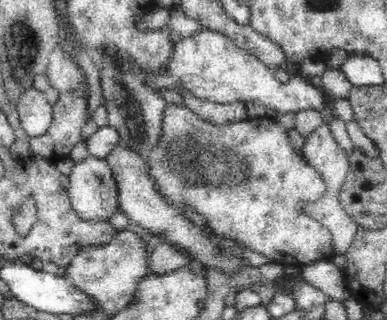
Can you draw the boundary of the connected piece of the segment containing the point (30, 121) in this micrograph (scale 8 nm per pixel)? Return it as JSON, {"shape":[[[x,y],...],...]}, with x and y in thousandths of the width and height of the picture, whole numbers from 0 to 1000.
{"shape":[[[72,275],[52,300],[52,313],[41,325],[41,344],[47,344],[47,363],[52,363],[52,394],[83,431],[119,419],[124,400],[134,394],[140,331],[129,331],[119,294],[98,288],[93,275]]]}

